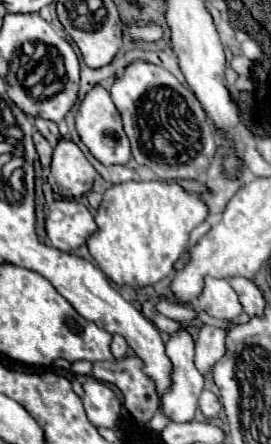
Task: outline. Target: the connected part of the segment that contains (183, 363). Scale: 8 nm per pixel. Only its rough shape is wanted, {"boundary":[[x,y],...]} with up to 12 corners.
{"boundary":[[186,330],[170,336],[170,388],[160,410],[170,422],[190,422],[204,390]]}

